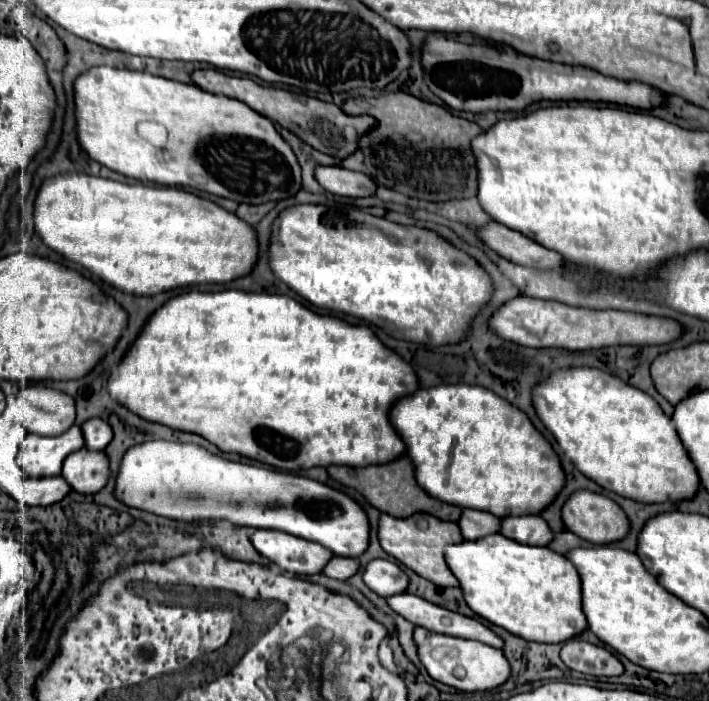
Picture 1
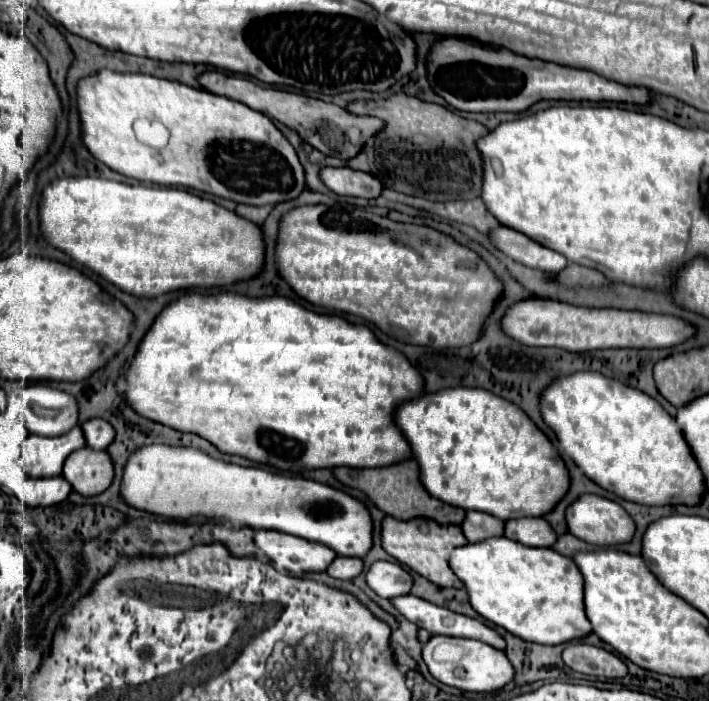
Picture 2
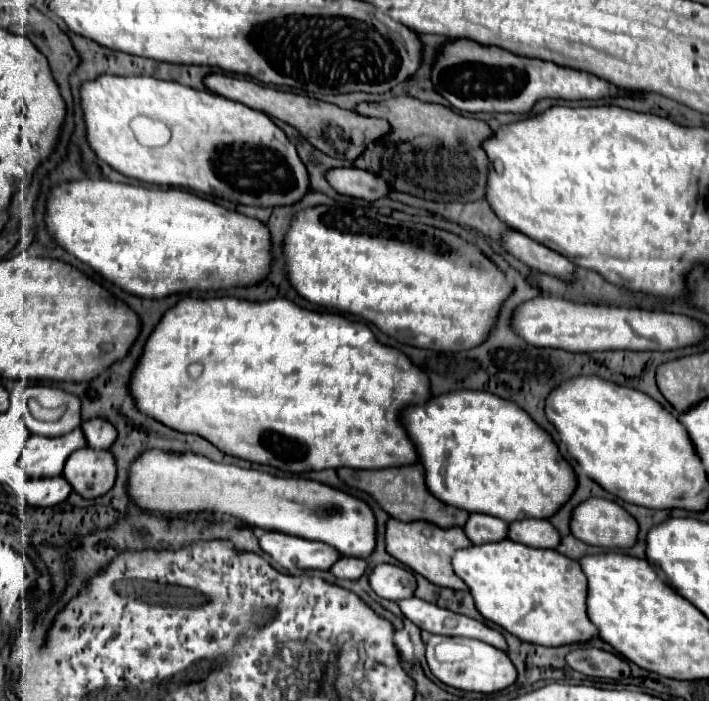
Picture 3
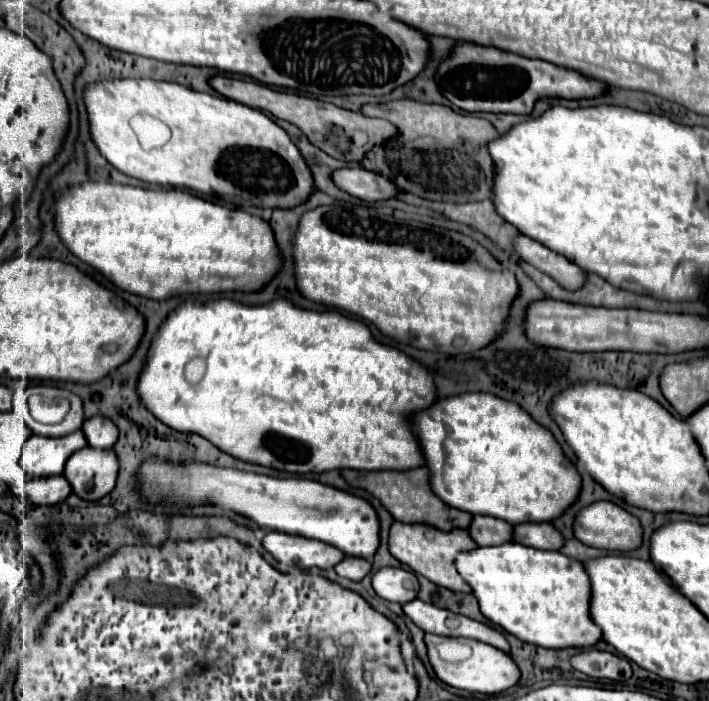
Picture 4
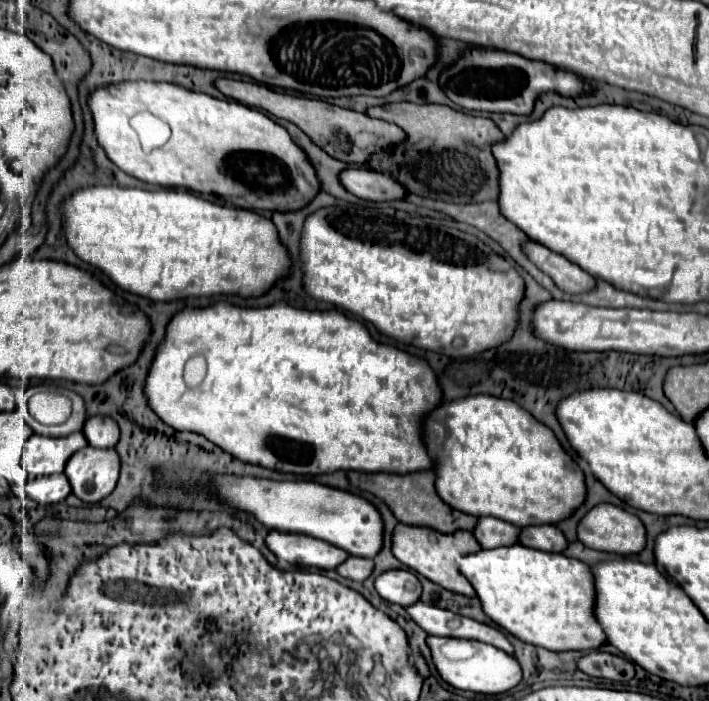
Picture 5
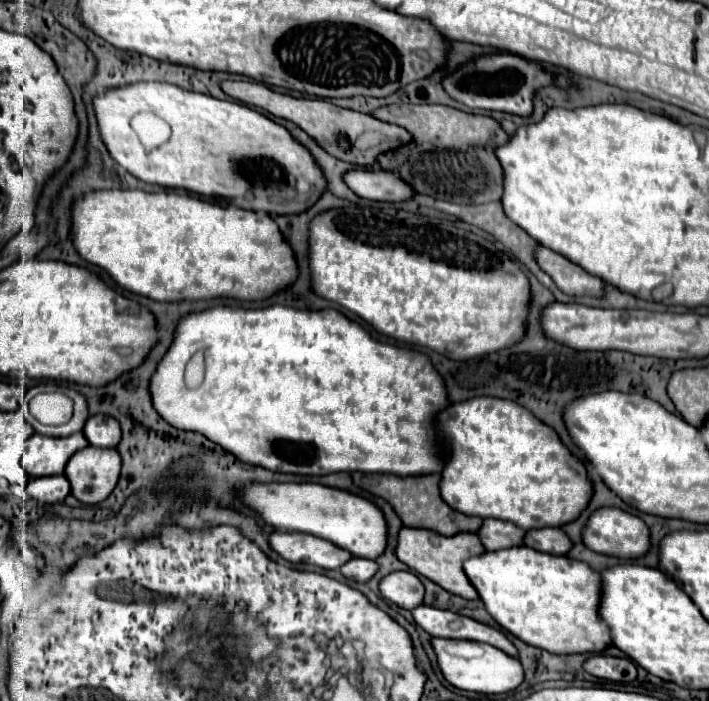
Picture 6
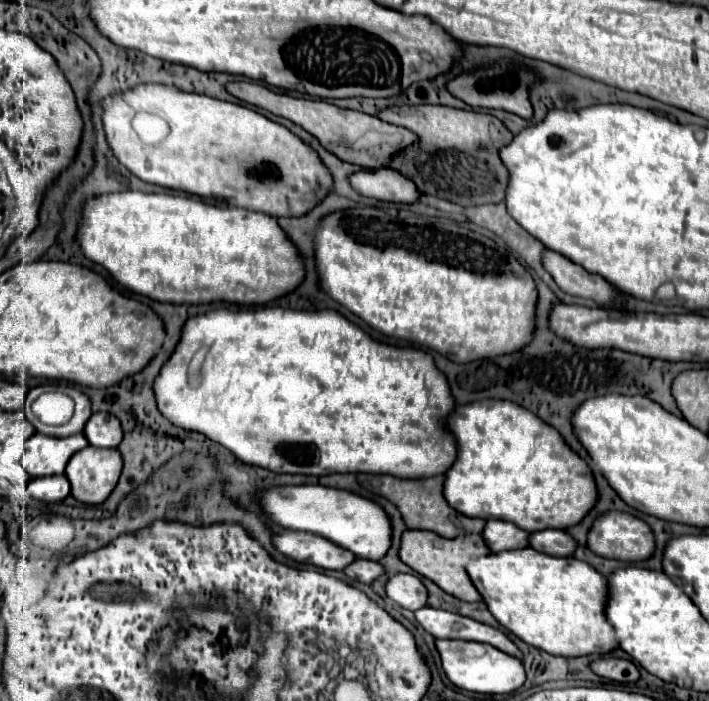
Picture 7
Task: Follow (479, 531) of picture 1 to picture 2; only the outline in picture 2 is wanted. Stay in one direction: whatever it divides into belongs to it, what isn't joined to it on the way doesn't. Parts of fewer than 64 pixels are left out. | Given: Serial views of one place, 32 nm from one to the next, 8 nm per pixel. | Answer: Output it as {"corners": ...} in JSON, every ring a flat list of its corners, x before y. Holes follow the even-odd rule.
{"corners":[[468,512,462,522,462,530,468,542,480,542,492,536,504,536,504,520,484,512]]}

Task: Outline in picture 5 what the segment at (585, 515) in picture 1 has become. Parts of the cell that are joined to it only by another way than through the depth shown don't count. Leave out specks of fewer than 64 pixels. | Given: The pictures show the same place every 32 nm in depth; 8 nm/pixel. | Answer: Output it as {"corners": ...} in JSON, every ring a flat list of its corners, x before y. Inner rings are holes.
{"corners":[[598,504,594,510,590,510,578,526,578,538,584,546,592,550,620,554,620,556,640,554,646,548,646,528,640,522,640,518,612,504]]}

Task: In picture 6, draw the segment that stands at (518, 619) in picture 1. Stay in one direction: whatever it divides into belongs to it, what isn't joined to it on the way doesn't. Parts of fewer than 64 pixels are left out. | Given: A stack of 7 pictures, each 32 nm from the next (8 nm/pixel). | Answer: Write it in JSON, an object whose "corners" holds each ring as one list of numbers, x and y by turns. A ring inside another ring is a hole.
{"corners":[[520,546,474,556,464,562,464,572,490,616,526,644,554,654,600,654,612,646,608,628,596,616,600,576,586,562]]}

